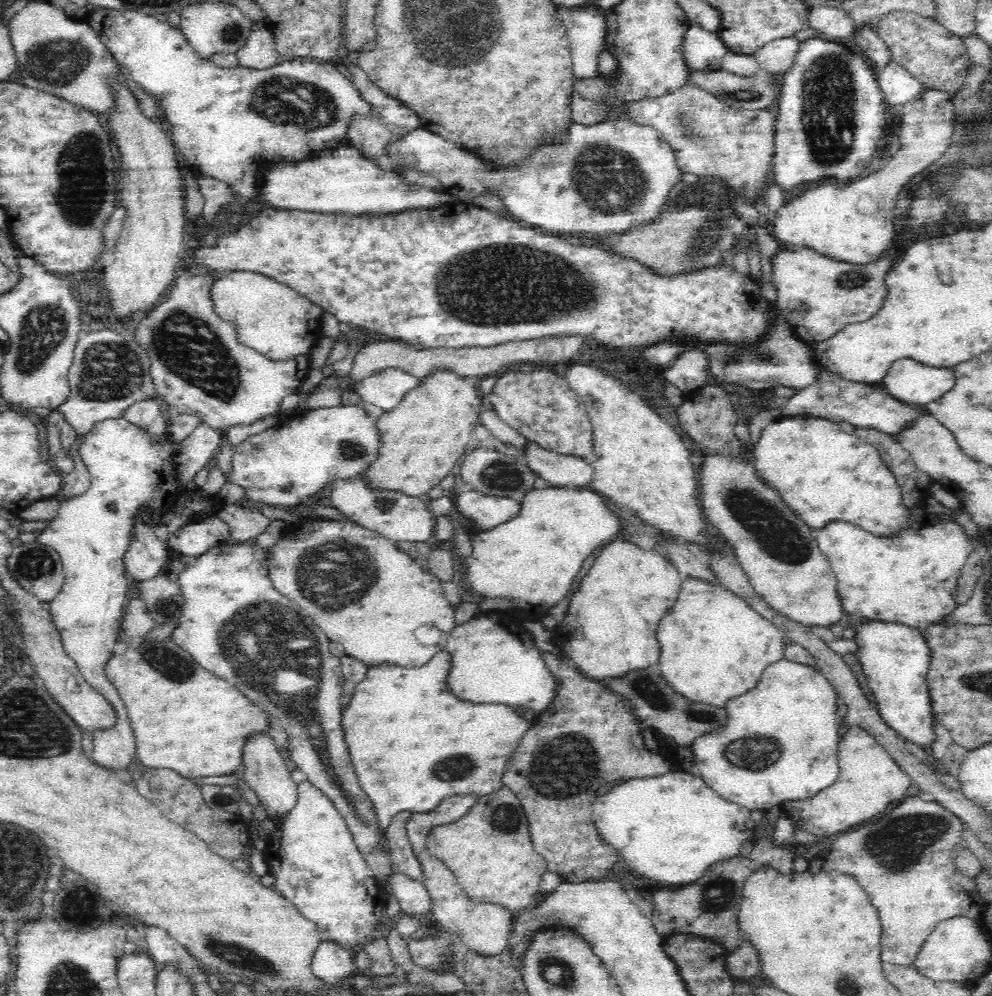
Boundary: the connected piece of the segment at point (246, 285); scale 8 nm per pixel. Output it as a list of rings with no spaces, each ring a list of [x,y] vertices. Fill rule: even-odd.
[[[226,271],[212,286],[212,302],[214,302],[216,313],[222,319],[230,319],[240,326],[240,338],[244,338],[246,345],[271,359],[288,359],[294,355],[308,356],[310,349],[316,344],[316,340],[321,337],[319,318],[324,310],[314,306],[306,298],[294,294],[292,290],[288,290],[279,282],[274,282],[272,278],[264,278],[263,274]]]

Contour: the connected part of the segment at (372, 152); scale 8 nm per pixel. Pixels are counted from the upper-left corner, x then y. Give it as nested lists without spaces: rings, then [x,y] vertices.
[[[354,116],[345,136],[346,146],[360,149],[364,157],[378,162],[385,154],[385,146],[395,137],[380,122],[380,118],[372,116]]]

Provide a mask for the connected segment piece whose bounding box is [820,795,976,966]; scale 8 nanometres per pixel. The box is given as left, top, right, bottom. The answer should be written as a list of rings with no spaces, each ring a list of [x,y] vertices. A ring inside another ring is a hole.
[[[918,795],[904,797],[880,816],[872,823],[868,822],[865,826],[832,838],[820,854],[820,870],[825,873],[849,874],[860,884],[872,906],[878,910],[881,922],[881,961],[883,964],[908,966],[916,960],[920,947],[936,925],[950,918],[966,916],[972,904],[972,894],[976,892],[975,880],[959,876],[953,867],[953,846],[964,842],[962,832],[965,824],[959,816],[945,810],[935,800],[924,801]]]

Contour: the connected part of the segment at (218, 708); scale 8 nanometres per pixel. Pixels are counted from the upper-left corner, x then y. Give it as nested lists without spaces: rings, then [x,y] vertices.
[[[171,638],[162,640],[142,640],[133,641],[129,643],[126,652],[122,654],[112,654],[112,658],[104,665],[104,674],[114,685],[114,688],[118,690],[119,697],[125,706],[125,713],[130,719],[130,727],[132,727],[133,738],[135,742],[135,756],[138,756],[138,760],[149,768],[169,768],[174,770],[183,776],[184,778],[197,779],[204,776],[224,776],[225,774],[232,774],[236,770],[241,769],[241,748],[247,736],[254,731],[266,731],[270,728],[270,715],[259,708],[259,706],[252,706],[253,702],[248,697],[241,693],[235,686],[232,686],[225,679],[222,680],[218,675],[212,674],[209,670],[200,666],[194,658],[186,653],[182,648],[178,647]]]

